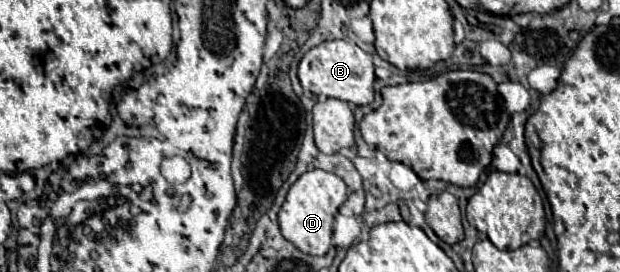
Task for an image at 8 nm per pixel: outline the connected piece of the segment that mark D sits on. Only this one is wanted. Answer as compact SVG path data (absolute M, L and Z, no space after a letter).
M323 169L303 173L291 185L287 199L279 211L279 227L283 237L293 245L297 245L297 249L301 249L303 253L325 255L331 247L335 215L345 201L347 201L347 185L345 181L341 181L341 177Z

